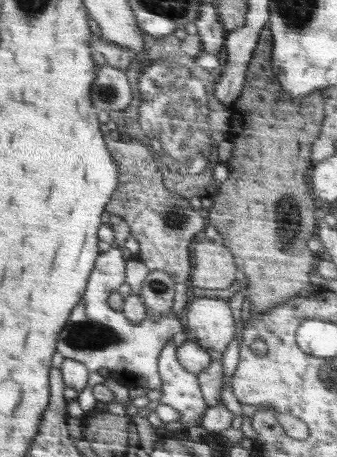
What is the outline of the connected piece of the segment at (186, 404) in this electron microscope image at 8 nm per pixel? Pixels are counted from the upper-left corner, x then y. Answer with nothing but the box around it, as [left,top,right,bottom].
[158,339,207,428]

